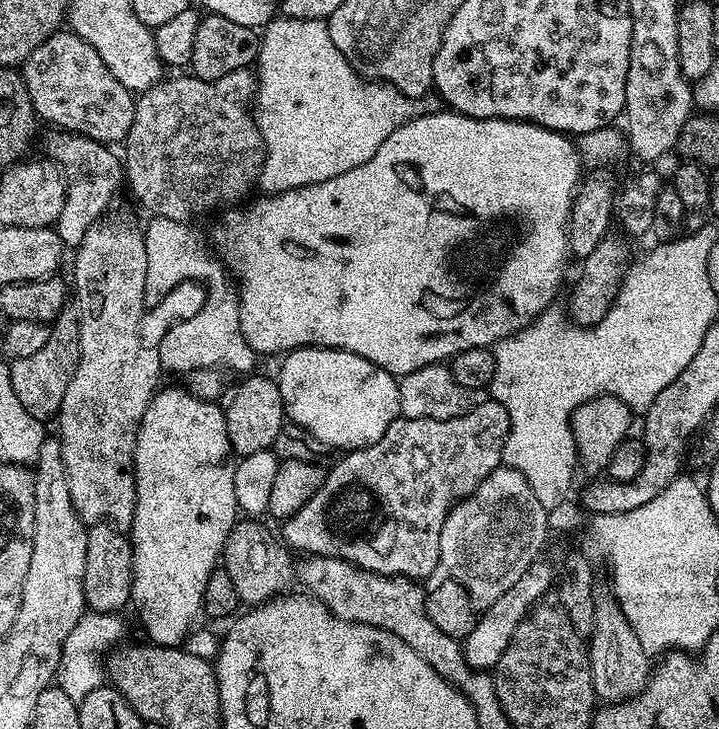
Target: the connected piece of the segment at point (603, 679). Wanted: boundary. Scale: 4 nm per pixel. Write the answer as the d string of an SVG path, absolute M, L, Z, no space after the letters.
M600 594L596 597L596 618L590 633L588 661L597 701L604 704L621 704L623 700L632 700L648 685L650 675L648 652L642 650L638 634L634 634L630 622L626 622L620 605L616 603L616 597L611 594L605 596Z

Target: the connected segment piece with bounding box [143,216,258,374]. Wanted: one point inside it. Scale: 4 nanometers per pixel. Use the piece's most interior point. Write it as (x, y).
(177, 262)

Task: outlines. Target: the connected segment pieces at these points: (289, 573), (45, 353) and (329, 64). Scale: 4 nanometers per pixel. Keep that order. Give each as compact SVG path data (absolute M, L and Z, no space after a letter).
M256 518L237 519L222 553L222 566L234 581L234 590L238 590L240 603L244 606L264 604L276 596L285 595L298 576L294 560L292 564L293 553L277 537L276 541L271 530L260 523L264 522Z
M65 306L58 314L58 318L53 320L46 342L42 345L42 350L37 350L35 354L30 354L30 358L18 358L11 361L10 379L13 382L14 392L18 394L18 399L26 410L34 417L48 422L52 416L55 417L62 406L62 398L66 398L66 386L70 386L70 378L74 378L74 370L80 361L80 321L76 319L76 309L72 306Z
M289 16L271 20L260 37L254 97L256 125L264 139L259 191L275 194L326 182L338 178L338 174L346 174L346 170L362 166L362 162L370 162L378 146L382 146L398 126L416 119L416 104L413 97L404 96L391 84L373 82L361 76L352 67L352 61L340 53L338 46L334 46L325 21L299 20Z

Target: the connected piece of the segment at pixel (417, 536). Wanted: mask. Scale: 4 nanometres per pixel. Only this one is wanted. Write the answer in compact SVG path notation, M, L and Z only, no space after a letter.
M484 398L479 401L475 408L461 417L450 418L449 420L427 420L426 418L414 418L413 420L398 418L386 426L386 434L378 438L368 448L353 448L345 451L344 456L331 469L327 469L322 486L306 506L302 506L300 512L296 512L288 520L283 521L284 536L282 540L289 549L300 554L311 554L312 556L326 556L333 560L348 560L358 568L363 568L365 572L376 572L379 576L407 576L409 580L424 582L424 579L431 574L435 568L441 567L440 563L440 531L448 517L448 511L461 500L466 499L472 491L491 474L494 469L501 467L504 459L504 443L508 440L510 432L510 414L491 398Z

